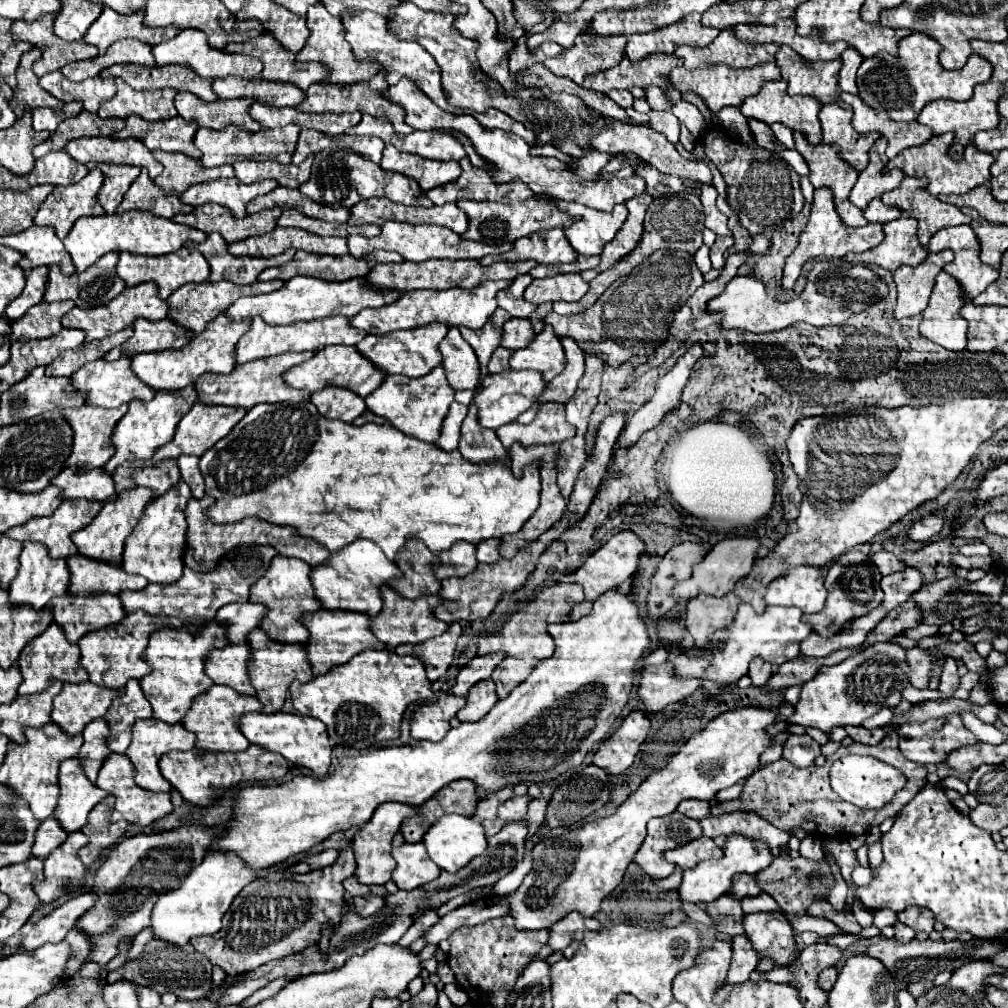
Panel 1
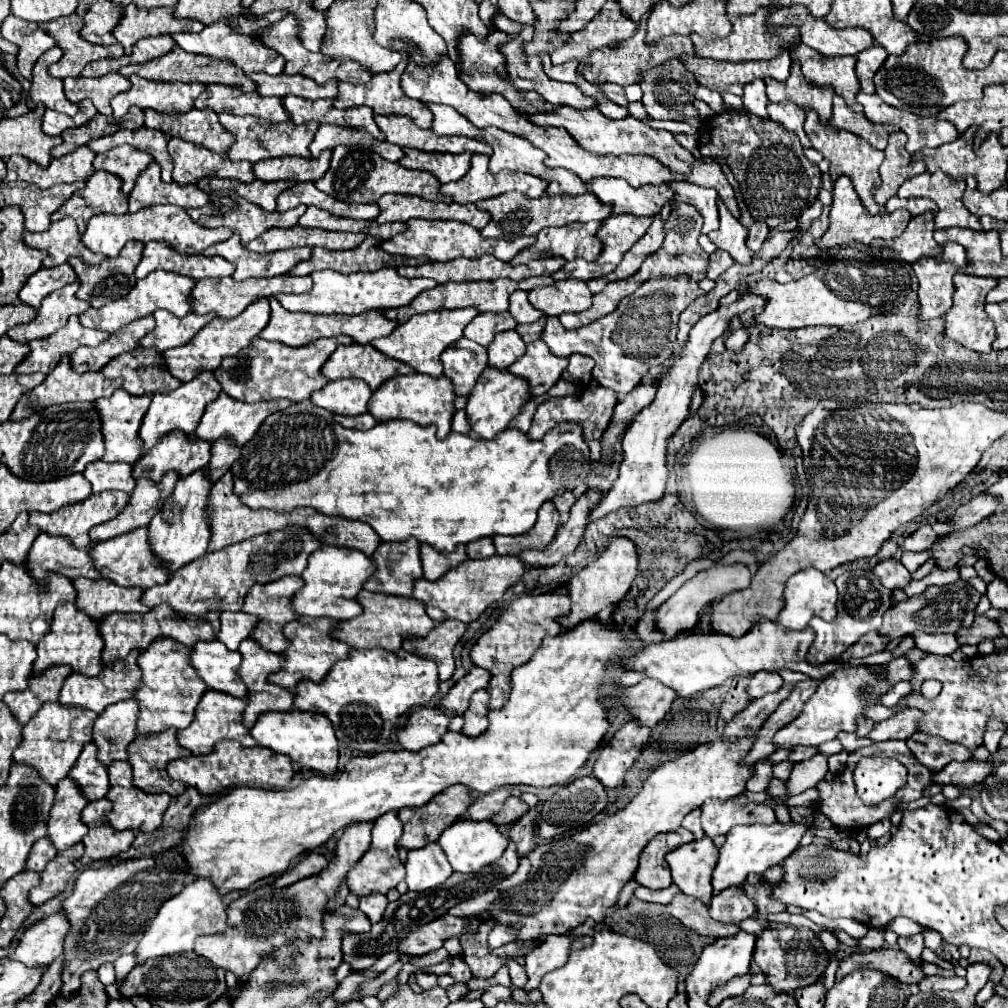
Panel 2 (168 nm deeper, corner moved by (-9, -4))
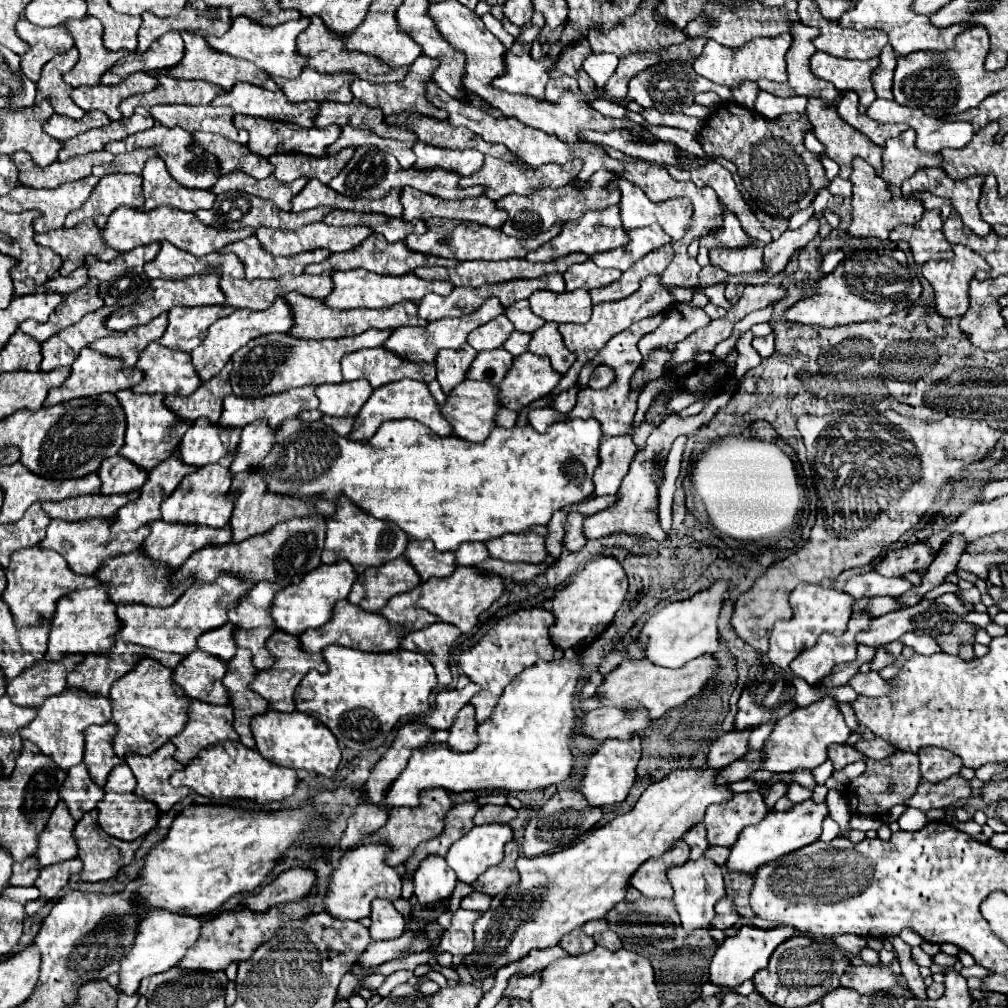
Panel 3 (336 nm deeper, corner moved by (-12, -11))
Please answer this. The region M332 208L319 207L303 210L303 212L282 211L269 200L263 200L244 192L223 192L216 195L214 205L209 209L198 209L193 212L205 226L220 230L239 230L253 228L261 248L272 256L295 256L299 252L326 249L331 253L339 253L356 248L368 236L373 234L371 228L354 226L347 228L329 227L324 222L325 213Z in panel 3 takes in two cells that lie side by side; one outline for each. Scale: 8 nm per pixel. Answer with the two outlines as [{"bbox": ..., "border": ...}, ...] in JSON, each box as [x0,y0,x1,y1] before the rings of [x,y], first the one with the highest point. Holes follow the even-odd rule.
[{"bbox":[193,192,333,231],"border":[[[223,192],[216,195],[214,205],[209,209],[198,209],[193,212],[205,226],[211,226],[220,230],[239,230],[253,228],[275,228],[283,231],[292,231],[296,228],[313,224],[323,220],[325,213],[333,210],[332,208],[319,207],[303,210],[303,212],[282,211],[269,200],[263,200],[256,196],[248,195],[244,192]]]},{"bbox":[255,221,373,257],"border":[[[321,221],[296,228],[292,231],[283,231],[275,228],[259,228],[255,231],[256,239],[261,248],[272,254],[272,256],[278,257],[295,256],[299,252],[317,249],[326,249],[331,253],[345,252],[362,244],[371,234],[373,234],[372,229],[364,226],[337,228],[329,227]]]}]

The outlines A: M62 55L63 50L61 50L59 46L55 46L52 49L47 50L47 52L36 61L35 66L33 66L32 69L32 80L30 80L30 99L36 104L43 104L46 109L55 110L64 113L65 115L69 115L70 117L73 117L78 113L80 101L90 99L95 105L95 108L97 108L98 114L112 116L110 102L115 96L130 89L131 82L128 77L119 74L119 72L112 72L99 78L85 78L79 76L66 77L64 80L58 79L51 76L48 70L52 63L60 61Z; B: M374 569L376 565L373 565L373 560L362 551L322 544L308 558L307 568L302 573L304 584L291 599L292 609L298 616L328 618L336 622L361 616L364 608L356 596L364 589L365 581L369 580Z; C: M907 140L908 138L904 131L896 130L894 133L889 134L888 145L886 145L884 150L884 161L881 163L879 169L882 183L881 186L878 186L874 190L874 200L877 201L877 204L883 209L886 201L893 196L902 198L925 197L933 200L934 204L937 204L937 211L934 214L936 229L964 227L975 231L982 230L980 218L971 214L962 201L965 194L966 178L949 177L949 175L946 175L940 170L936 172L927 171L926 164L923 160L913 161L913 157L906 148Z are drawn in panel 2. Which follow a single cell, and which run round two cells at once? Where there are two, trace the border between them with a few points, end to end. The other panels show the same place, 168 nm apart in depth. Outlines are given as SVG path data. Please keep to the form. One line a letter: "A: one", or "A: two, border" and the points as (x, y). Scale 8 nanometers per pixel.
A: two, border (63, 80), (64, 94), (72, 102), (78, 104)
B: one
C: two, border (926, 171), (907, 178), (898, 187), (897, 195)

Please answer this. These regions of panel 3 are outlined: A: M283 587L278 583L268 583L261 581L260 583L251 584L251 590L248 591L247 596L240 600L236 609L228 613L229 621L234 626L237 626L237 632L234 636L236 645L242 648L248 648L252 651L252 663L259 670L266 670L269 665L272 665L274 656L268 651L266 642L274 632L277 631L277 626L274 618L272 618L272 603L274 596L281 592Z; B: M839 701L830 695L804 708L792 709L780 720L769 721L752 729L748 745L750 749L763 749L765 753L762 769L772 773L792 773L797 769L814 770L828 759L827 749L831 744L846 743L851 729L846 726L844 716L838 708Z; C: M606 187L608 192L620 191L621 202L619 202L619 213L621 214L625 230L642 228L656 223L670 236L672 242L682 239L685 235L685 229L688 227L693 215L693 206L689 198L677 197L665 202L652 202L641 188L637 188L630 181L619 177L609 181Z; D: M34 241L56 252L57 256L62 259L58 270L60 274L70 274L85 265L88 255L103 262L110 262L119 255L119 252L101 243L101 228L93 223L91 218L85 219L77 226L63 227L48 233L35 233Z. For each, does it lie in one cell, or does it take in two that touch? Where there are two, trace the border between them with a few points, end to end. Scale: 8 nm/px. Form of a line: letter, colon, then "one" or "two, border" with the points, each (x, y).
A: one
B: two, border (776, 722), (773, 730), (763, 742), (763, 748)
C: one
D: one

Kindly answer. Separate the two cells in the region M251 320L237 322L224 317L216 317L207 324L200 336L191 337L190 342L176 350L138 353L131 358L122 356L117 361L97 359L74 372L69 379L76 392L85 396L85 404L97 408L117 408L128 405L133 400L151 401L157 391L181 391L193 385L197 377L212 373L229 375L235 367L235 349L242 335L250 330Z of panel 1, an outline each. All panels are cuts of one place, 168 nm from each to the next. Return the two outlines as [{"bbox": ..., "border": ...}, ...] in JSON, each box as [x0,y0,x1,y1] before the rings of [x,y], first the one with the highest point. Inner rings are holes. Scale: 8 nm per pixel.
[{"bbox":[130,314,251,392],"border":[[[221,314],[207,324],[207,329],[200,336],[191,337],[184,347],[158,353],[138,353],[131,357],[130,367],[141,383],[148,385],[153,392],[181,391],[188,385],[193,385],[197,377],[207,373],[229,375],[235,367],[236,345],[242,335],[250,330],[250,325],[251,320],[237,322]]]},{"bbox":[69,356,156,409],"border":[[[127,356],[109,362],[103,358],[97,359],[97,361],[83,365],[69,379],[71,379],[74,390],[85,396],[85,404],[91,407],[111,409],[122,405],[127,406],[133,400],[151,401],[156,396],[156,392],[153,392],[153,389],[150,389],[145,383],[141,383],[140,378],[136,377],[130,365],[131,358]]]}]

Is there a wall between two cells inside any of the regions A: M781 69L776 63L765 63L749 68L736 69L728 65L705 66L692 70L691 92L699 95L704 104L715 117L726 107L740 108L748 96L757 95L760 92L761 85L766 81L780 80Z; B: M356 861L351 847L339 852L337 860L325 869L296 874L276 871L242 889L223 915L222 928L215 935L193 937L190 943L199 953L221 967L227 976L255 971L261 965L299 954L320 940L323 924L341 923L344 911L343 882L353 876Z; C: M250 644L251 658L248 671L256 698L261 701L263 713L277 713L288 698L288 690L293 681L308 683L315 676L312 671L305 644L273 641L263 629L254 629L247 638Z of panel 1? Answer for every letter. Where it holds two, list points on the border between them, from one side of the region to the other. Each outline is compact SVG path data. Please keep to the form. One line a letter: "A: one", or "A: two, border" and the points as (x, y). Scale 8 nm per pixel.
A: one
B: one
C: one

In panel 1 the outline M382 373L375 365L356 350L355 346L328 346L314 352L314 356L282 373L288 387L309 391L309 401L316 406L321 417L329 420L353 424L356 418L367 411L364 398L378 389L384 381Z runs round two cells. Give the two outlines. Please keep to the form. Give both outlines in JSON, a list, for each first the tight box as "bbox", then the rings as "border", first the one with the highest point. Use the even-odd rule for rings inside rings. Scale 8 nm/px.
[{"bbox":[282,346,385,398],"border":[[[328,346],[314,352],[314,356],[299,363],[295,367],[287,369],[282,373],[282,379],[288,387],[309,391],[313,395],[320,389],[328,387],[340,387],[356,393],[356,395],[366,398],[374,390],[378,389],[384,381],[385,373],[382,373],[375,365],[368,362],[368,359],[356,350],[355,346]]]},{"bbox":[309,387,367,424],"border":[[[340,387],[320,389],[310,396],[309,401],[316,406],[321,417],[343,421],[343,424],[353,424],[367,411],[363,397]]]}]

